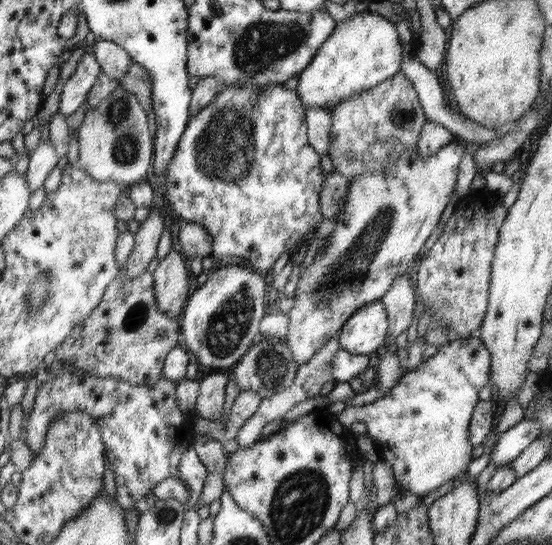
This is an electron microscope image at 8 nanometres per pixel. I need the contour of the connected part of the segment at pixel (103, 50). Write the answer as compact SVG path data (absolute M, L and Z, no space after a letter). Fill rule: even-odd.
M102 38L96 39L92 53L98 60L101 71L118 83L122 74L126 73L133 62L130 54L123 47Z

